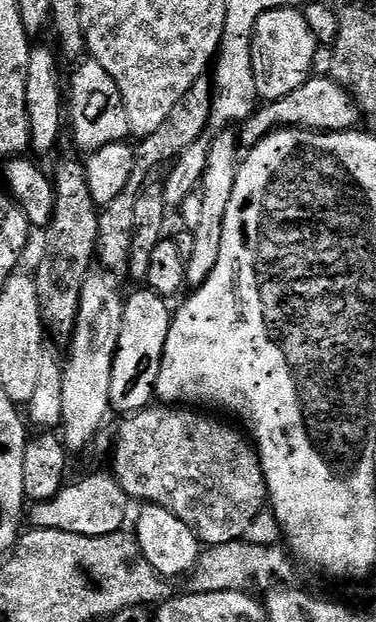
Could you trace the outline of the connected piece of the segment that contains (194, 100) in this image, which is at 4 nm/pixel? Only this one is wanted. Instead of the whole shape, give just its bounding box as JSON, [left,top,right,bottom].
[95,75,215,275]

